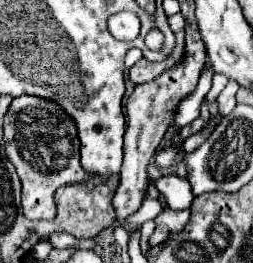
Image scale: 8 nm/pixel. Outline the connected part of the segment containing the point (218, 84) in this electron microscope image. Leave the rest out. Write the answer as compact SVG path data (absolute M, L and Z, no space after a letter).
M214 73L212 78L212 87L205 96L207 104L210 104L218 97L224 87L226 87L226 85L228 84L228 81L229 80L225 75L222 75L220 73Z

